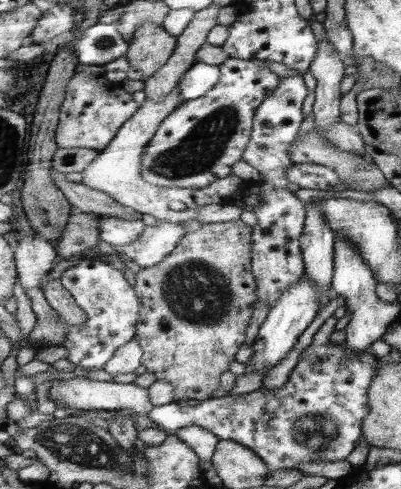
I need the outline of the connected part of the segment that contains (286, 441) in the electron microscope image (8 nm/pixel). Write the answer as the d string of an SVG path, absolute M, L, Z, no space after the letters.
M333 315L328 318L324 324L316 331L313 336L312 343L301 353L296 366L292 369L288 377L288 381L282 385L279 389L267 389L261 388L259 390L254 390L251 393L244 393L240 395L226 394L222 398L208 398L201 401L195 406L188 406L186 403L170 402L166 405L154 406L146 415L153 421L153 427L158 425L158 429L166 431L166 433L176 432L178 429L183 427L190 427L191 425L199 425L202 429L207 429L210 433L214 433L219 440L231 440L239 442L240 445L248 447L248 449L259 454L265 462L267 462L267 468L274 471L280 471L287 469L297 469L297 465L303 461L330 461L330 460L346 460L346 457L352 453L352 450L359 445L360 439L363 436L363 419L368 413L370 408L368 401L368 392L370 391L371 383L376 377L379 371L379 362L381 359L373 354L373 352L368 349L364 352L354 352L346 344L334 344L330 342L332 333L335 332L336 327L336 317Z

